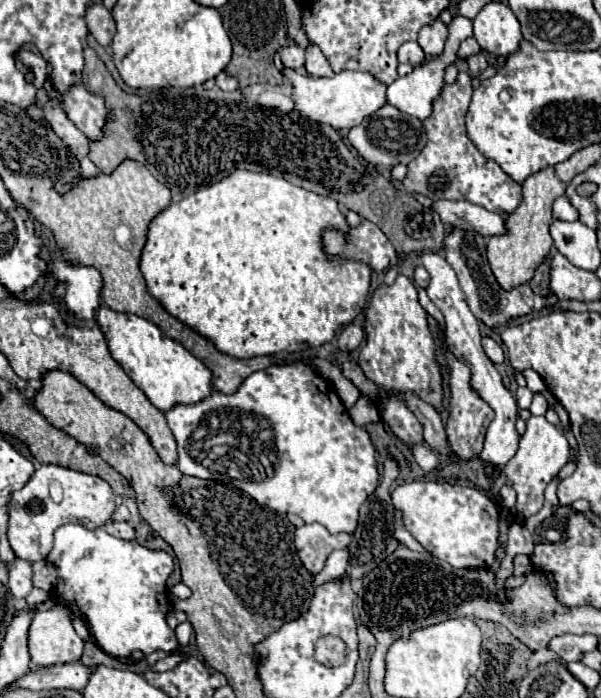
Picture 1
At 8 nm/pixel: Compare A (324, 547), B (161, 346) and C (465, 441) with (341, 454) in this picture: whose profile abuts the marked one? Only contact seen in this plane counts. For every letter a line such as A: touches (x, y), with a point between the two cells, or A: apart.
A: touches (327, 529)
B: touches (189, 403)
C: apart

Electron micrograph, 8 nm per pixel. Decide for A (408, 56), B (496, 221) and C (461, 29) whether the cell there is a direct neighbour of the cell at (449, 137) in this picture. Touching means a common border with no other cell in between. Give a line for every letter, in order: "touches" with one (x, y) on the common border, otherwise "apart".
A: apart
B: touches (472, 203)
C: touches (432, 102)

